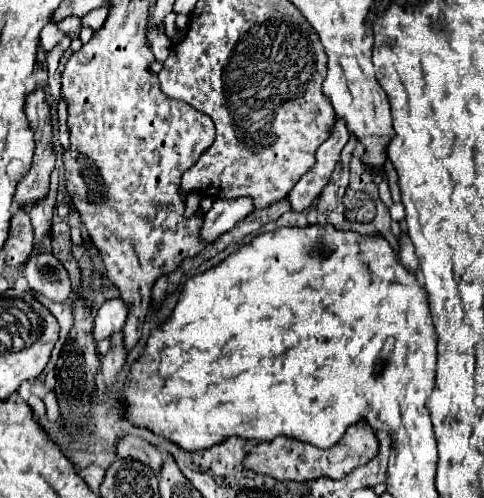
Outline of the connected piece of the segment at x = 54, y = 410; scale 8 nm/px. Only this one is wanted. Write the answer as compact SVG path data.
M53 391L49 392L42 400L46 406L46 418L52 422L56 421L60 415L56 394Z

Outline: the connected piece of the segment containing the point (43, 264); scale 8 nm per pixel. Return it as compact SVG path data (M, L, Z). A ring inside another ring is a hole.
M47 252L31 256L23 268L23 276L35 294L41 294L53 302L65 302L73 292L69 272L53 254Z

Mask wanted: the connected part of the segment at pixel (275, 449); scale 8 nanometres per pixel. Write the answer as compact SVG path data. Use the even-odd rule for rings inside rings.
M357 422L353 426L347 428L345 436L331 448L321 450L315 448L313 444L301 442L301 440L291 440L291 438L275 438L271 442L261 442L257 444L245 464L251 470L275 476L277 480L299 480L299 482L307 482L307 480L315 480L321 476L333 478L333 480L341 480L343 476L347 476L351 470L367 464L371 458L375 458L379 452L379 440L375 436L375 430L367 424L367 422Z

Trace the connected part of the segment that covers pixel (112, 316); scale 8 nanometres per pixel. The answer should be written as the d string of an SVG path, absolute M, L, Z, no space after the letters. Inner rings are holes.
M121 298L107 300L97 310L97 316L95 316L95 326L93 326L95 342L101 342L103 338L111 338L111 334L121 332L127 320L127 312L129 312L129 304L125 304Z

